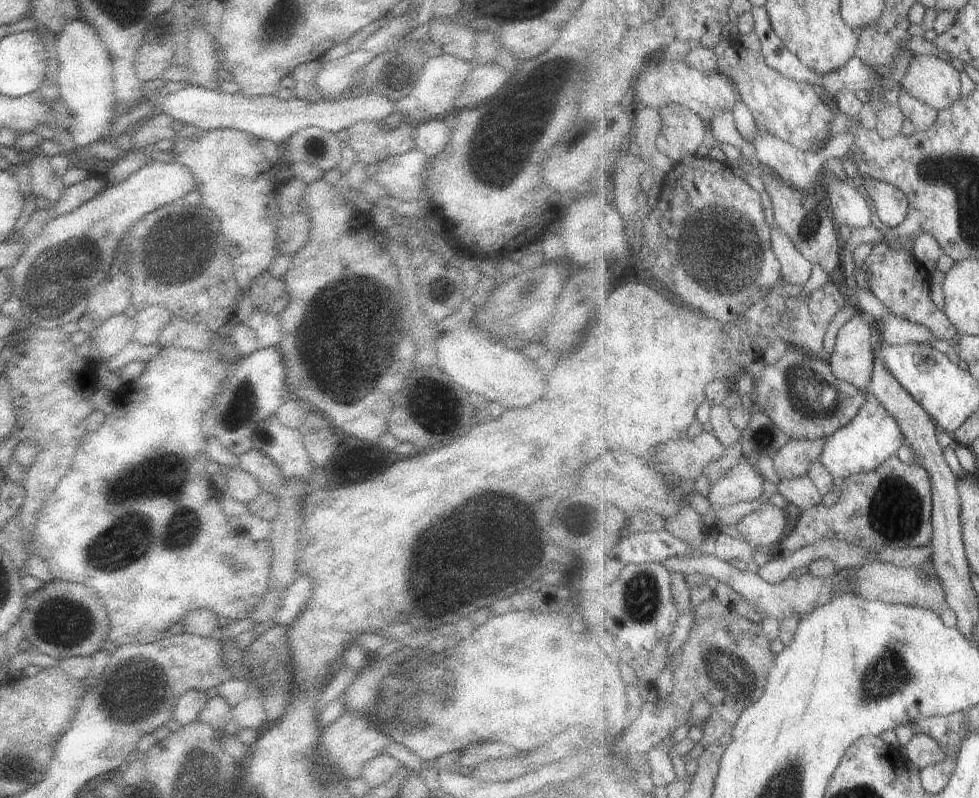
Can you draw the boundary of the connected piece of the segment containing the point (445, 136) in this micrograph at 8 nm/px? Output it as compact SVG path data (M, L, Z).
M433 118L414 124L414 147L432 160L447 144L452 135L446 118Z

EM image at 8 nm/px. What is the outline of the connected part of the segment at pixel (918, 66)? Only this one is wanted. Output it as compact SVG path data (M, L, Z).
M917 55L903 76L902 91L925 101L935 110L949 108L961 96L961 76L951 60L934 55Z

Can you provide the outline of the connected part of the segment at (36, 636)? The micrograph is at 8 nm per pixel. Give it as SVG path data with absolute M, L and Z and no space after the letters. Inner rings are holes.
M57 579L44 583L39 590L26 596L17 625L31 648L57 660L94 655L109 632L107 611L99 595L87 584Z

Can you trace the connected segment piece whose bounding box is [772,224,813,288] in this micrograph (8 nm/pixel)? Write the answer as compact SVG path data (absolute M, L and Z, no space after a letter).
M774 224L772 228L772 248L782 265L782 278L787 283L798 288L809 280L812 262L797 250L792 238L783 232L783 228L779 228L779 224Z

